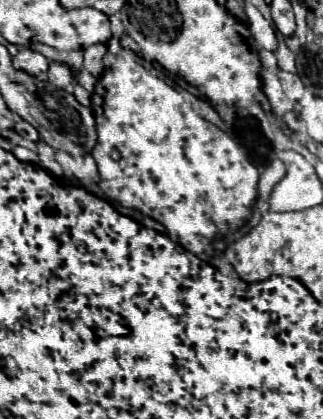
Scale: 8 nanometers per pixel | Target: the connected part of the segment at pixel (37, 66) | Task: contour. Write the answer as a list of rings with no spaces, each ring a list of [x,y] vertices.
[[[29,47],[19,49],[19,53],[11,61],[13,61],[15,69],[21,69],[29,75],[39,75],[39,73],[47,71],[47,67],[49,67],[49,61],[39,51],[33,51]]]

